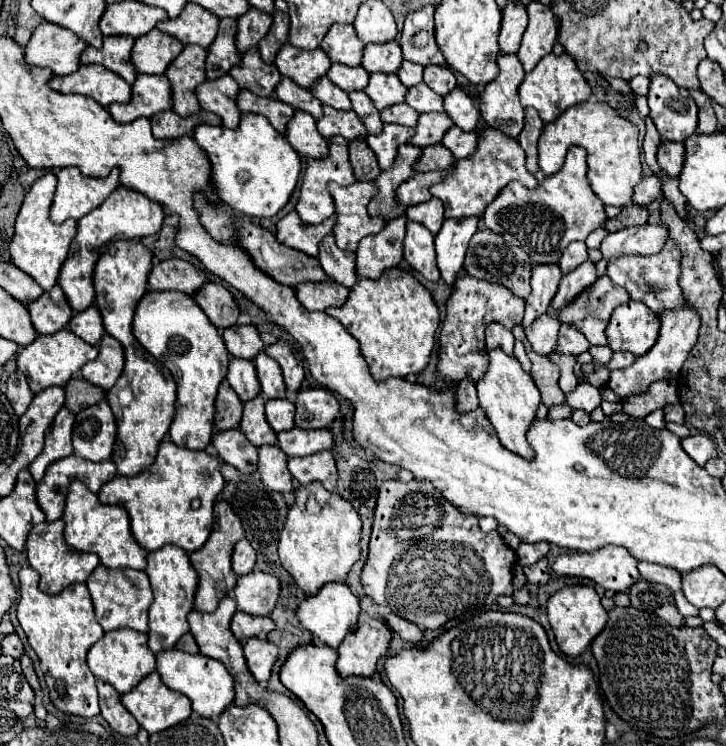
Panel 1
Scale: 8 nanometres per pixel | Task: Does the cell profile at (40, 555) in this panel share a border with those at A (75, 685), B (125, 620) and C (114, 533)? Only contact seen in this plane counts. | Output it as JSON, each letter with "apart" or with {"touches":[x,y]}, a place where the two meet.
{"A":{"touches":[49,593]},"B":{"touches":[91,573]},"C":{"touches":[76,550]}}

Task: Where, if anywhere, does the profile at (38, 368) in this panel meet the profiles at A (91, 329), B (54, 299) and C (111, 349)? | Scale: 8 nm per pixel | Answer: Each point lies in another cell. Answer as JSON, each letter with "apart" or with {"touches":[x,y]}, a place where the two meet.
{"A":{"touches":[80,337]},"B":{"touches":[52,333]},"C":{"touches":[90,361]}}

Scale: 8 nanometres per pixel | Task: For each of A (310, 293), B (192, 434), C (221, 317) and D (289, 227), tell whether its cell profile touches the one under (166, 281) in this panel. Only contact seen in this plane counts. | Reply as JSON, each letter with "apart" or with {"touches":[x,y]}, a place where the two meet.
{"A":"apart","B":{"touches":[170,289]},"C":{"touches":[199,287]},"D":"apart"}

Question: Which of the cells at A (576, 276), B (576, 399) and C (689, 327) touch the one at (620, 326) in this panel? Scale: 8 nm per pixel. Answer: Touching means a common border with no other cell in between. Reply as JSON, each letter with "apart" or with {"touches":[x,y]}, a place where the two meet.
{"A":"apart","B":"apart","C":{"touches":[656,338]}}

